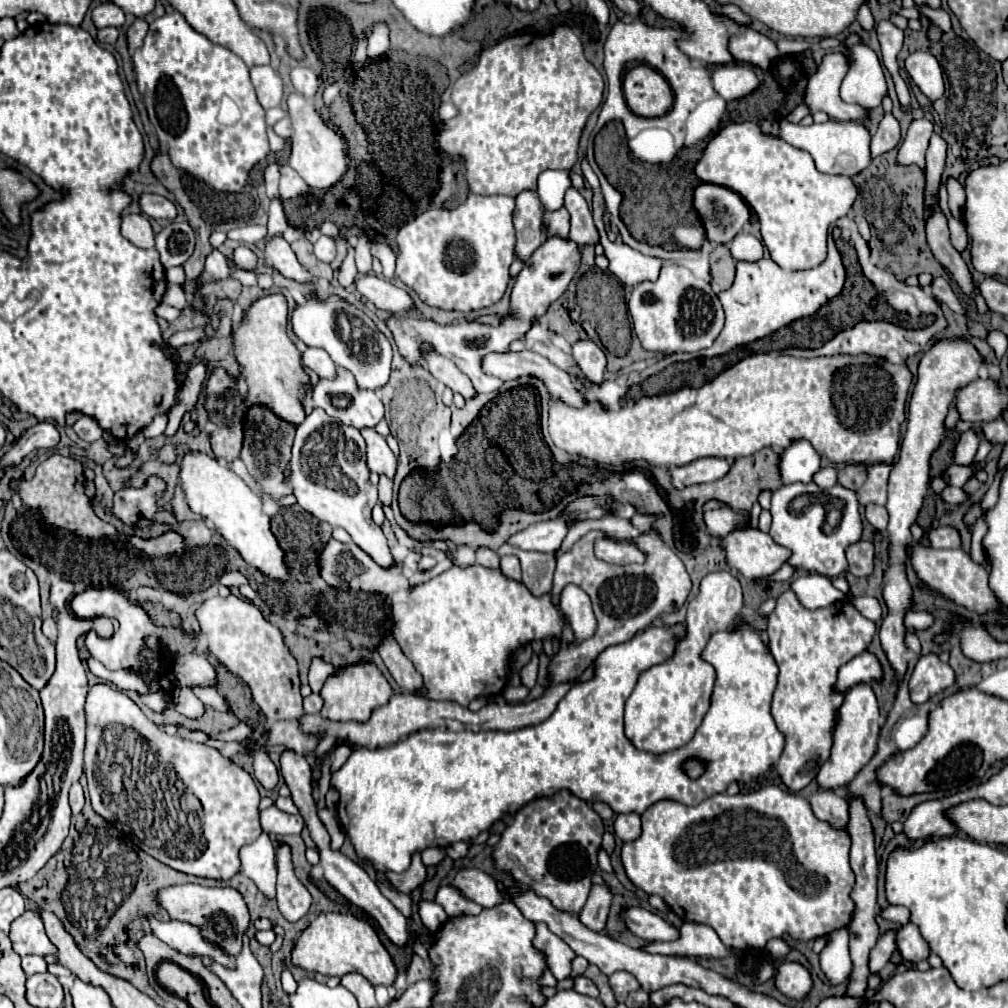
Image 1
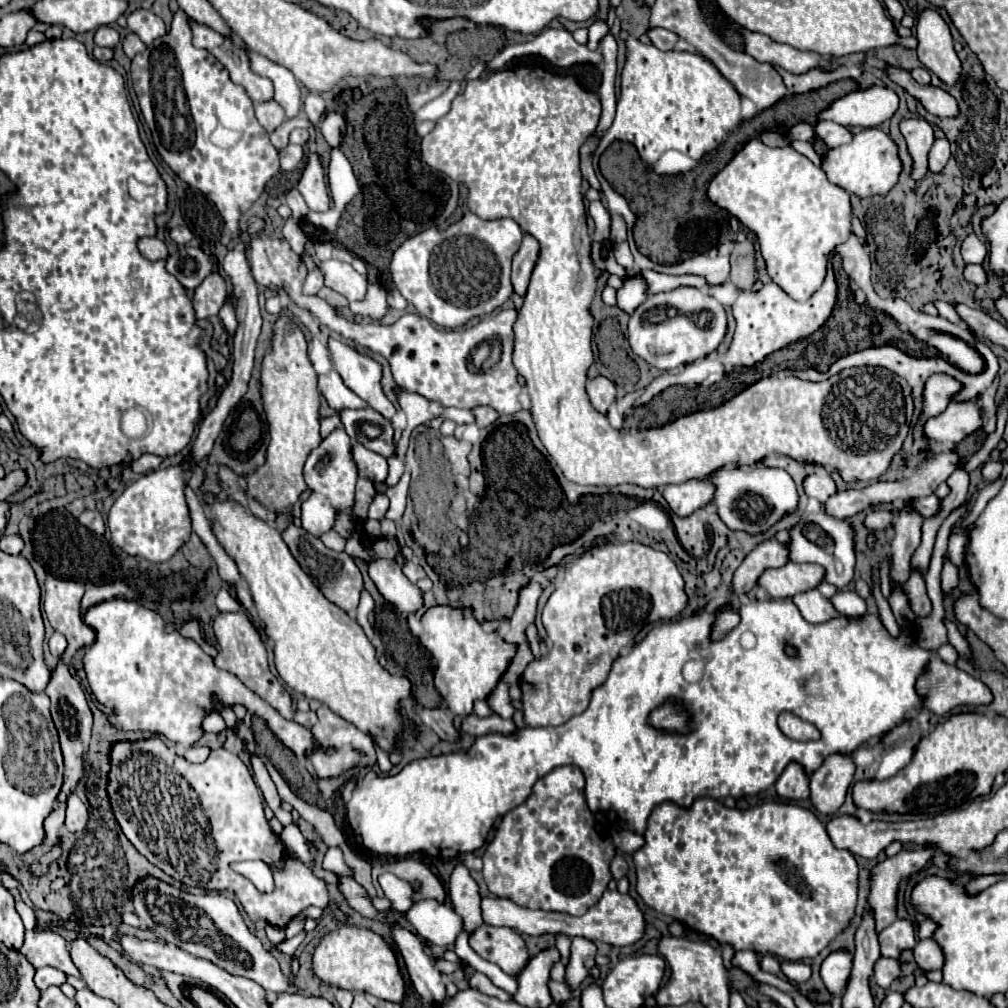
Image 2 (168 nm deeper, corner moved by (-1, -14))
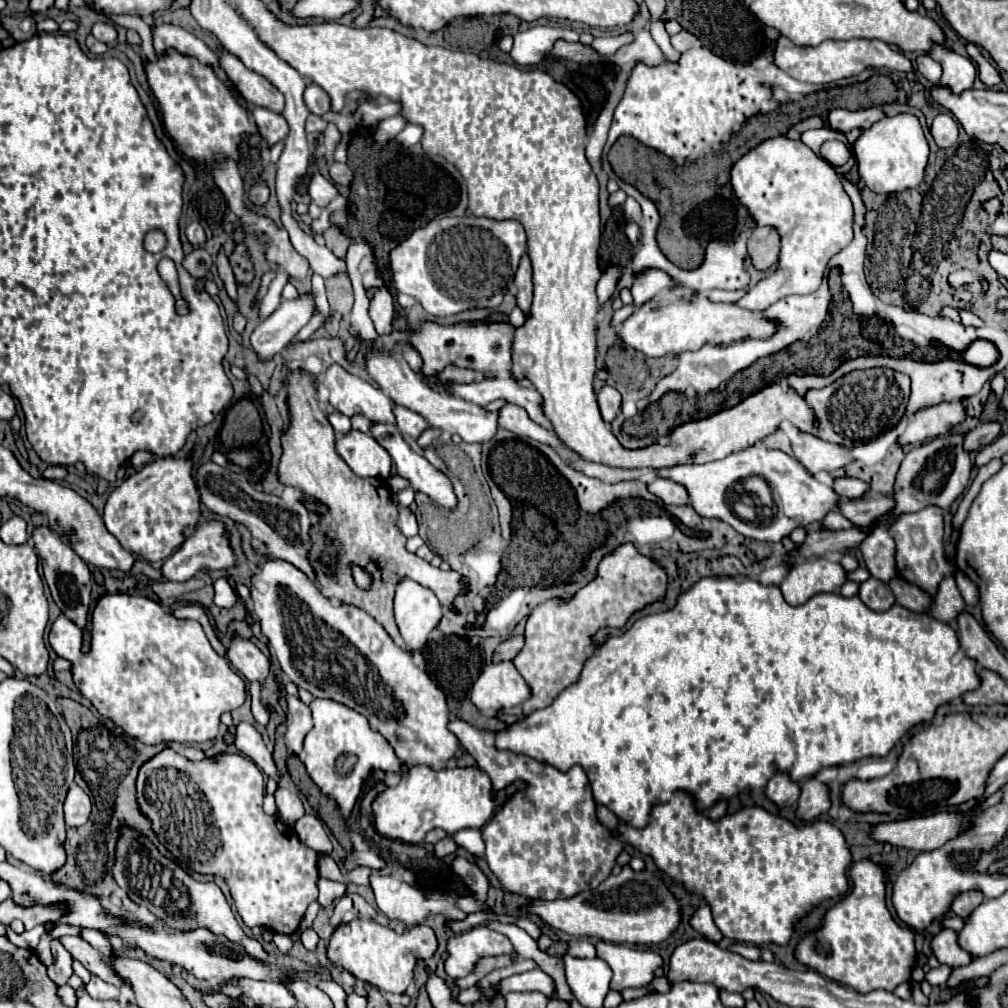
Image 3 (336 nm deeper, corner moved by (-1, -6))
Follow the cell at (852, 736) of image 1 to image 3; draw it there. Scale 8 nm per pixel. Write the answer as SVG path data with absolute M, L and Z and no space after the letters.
M815 776L803 778L801 782L801 798L799 798L799 808L797 816L803 822L811 822L825 814L831 808L831 798L829 798L829 786L817 780Z

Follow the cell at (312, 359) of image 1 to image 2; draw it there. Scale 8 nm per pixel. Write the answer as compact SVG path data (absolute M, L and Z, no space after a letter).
M331 372L329 376L321 374L319 376L319 390L329 402L329 406L337 412L347 410L347 408L369 408L365 400L361 400L351 388L345 386L343 378L337 372Z

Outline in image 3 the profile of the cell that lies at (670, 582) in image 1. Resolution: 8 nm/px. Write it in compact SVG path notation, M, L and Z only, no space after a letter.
M623 542L615 550L611 550L609 554L605 554L601 558L595 578L589 580L589 584L583 586L581 590L577 590L571 598L567 598L567 600L565 598L551 598L551 600L539 604L527 620L525 646L513 658L515 668L519 670L519 674L523 676L523 680L531 688L531 698L527 698L527 714L531 714L533 710L549 706L561 690L565 690L567 686L571 686L579 680L579 674L581 674L585 660L587 660L585 654L591 654L593 638L595 638L597 630L601 630L601 628L623 628L627 624L627 620L637 610L643 610L645 606L649 606L653 602L663 602L665 596L667 596L667 572L665 572L665 568L661 564L657 564L653 558L643 556L635 548L633 542Z

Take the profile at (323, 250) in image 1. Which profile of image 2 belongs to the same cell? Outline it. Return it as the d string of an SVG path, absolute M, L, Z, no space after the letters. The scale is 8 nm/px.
M315 268L313 272L309 272L309 274L307 274L305 286L303 286L303 294L313 296L313 294L317 294L321 288L323 288L323 276L321 276L321 274L319 274L319 270Z

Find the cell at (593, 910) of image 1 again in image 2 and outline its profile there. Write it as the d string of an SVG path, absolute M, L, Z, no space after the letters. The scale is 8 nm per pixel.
M585 938L571 940L571 958L565 972L565 984L571 988L571 992L581 988L581 984L587 980L589 970L595 964L595 952L597 948L591 940Z

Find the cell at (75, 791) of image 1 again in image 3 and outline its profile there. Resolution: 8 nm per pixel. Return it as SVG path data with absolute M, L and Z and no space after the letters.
M71 784L67 798L65 798L65 822L67 822L67 826L83 826L89 820L89 812L91 812L89 794L83 792L77 784Z

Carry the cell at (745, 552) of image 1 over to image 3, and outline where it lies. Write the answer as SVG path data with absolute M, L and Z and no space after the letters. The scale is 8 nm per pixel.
M811 558L795 564L789 570L787 578L779 584L779 588L789 604L799 606L807 602L813 594L839 590L845 580L847 578L841 564L825 558Z

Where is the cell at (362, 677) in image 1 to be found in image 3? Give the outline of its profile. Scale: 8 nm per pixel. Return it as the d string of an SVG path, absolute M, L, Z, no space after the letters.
M315 698L311 702L311 712L315 726L305 736L303 752L299 754L299 758L321 792L331 796L339 804L343 816L349 816L355 800L359 798L363 782L373 768L379 768L383 772L399 772L405 776L405 772L401 772L403 762L395 756L391 744L379 732L371 730L363 714L351 710L349 706L343 706L341 702L323 698Z

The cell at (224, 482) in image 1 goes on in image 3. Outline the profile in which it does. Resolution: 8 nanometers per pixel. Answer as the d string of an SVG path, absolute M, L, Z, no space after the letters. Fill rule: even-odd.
M271 556L263 560L259 574L251 578L251 600L255 604L255 614L261 620L261 630L269 640L269 648L277 656L283 672L291 682L295 682L299 688L309 690L315 698L331 698L363 714L369 720L371 728L387 738L403 762L411 766L425 764L433 770L447 766L449 758L453 758L459 750L459 742L447 728L449 710L445 704L445 694L421 668L413 664L409 654L401 652L393 644L391 636L369 614L355 606L333 604L299 568ZM345 642L353 646L353 650L347 650ZM293 648L303 650L299 650L295 656Z

